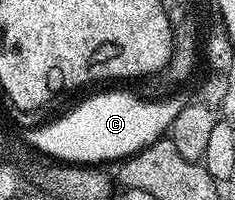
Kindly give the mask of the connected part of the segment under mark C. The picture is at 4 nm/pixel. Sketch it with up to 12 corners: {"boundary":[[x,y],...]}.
{"boundary":[[95,94],[31,129],[65,164],[118,162],[168,131],[191,104]]}

